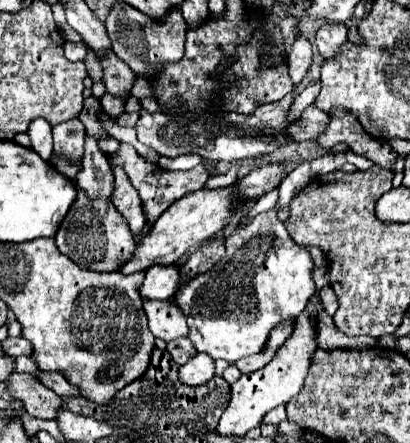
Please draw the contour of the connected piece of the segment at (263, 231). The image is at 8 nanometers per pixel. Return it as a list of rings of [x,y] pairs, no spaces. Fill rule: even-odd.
[[[304,162],[304,166],[296,166],[296,170],[292,170],[292,174],[286,178],[286,182],[280,184],[278,206],[268,210],[268,212],[258,214],[246,228],[234,230],[234,234],[224,244],[226,246],[226,256],[222,256],[222,260],[212,270],[208,270],[204,274],[198,274],[196,278],[186,280],[180,286],[180,290],[176,292],[174,302],[186,314],[188,328],[190,328],[188,340],[194,344],[194,348],[198,352],[206,352],[212,358],[228,360],[230,364],[234,364],[242,356],[256,354],[264,348],[270,328],[274,324],[282,322],[284,318],[298,316],[300,312],[304,312],[308,300],[312,298],[312,294],[316,294],[316,286],[314,286],[314,280],[312,280],[314,260],[312,260],[312,256],[306,248],[298,246],[292,240],[292,236],[288,234],[288,230],[284,228],[284,224],[278,218],[278,210],[288,206],[290,198],[298,190],[302,190],[310,180],[312,180],[310,162]]]

